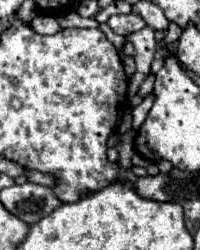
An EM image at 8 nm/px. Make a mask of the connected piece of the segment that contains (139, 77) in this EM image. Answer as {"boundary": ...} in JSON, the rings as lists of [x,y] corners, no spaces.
{"boundary":[[[142,28],[140,32],[134,32],[128,36],[128,40],[136,48],[136,74],[130,78],[128,84],[128,94],[136,94],[140,82],[150,74],[150,64],[154,60],[156,52],[156,40],[154,40],[154,30],[152,28]]]}

